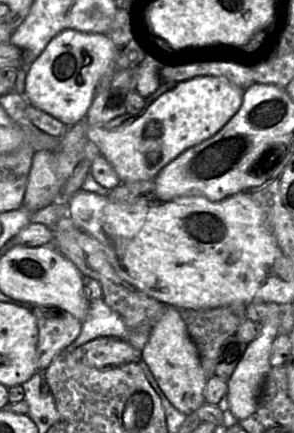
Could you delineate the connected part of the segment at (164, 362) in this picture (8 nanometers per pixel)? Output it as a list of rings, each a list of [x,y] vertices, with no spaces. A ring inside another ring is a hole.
[[[175,307],[166,308],[150,331],[146,346],[141,352],[141,360],[147,363],[172,405],[188,416],[205,403],[204,388],[208,378],[204,374],[197,347],[191,340],[179,311]]]

